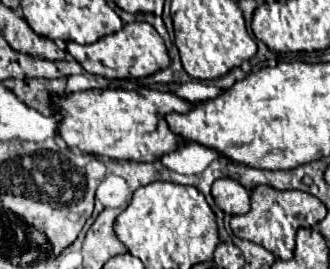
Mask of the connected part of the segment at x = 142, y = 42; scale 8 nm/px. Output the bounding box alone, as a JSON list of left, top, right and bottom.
[66,22,170,80]

